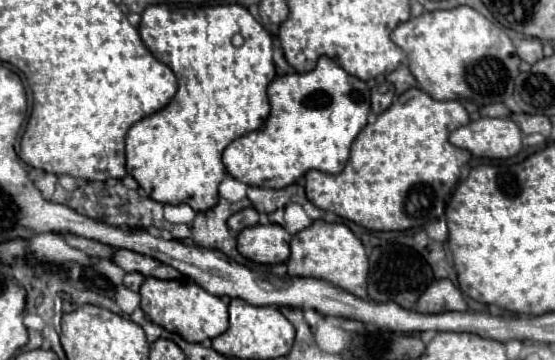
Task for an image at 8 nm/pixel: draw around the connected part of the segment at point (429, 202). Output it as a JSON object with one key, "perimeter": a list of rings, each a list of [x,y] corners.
{"perimeter":[[[408,88],[396,100],[398,102],[382,112],[374,124],[368,124],[356,136],[352,156],[340,174],[326,174],[320,170],[310,170],[306,174],[306,196],[314,206],[330,210],[344,220],[362,224],[368,230],[408,230],[442,216],[448,196],[448,188],[442,182],[458,182],[460,168],[470,160],[470,152],[452,146],[448,142],[448,134],[454,128],[468,124],[470,116],[458,100],[440,102],[420,88]]]}

